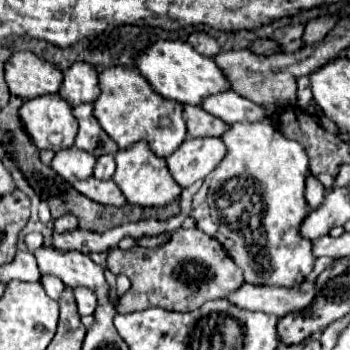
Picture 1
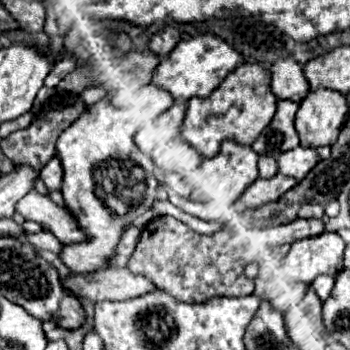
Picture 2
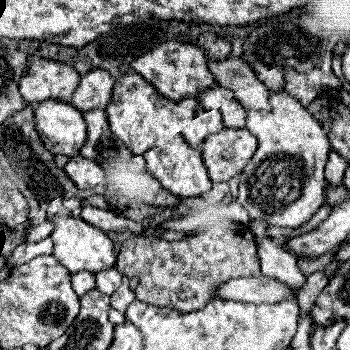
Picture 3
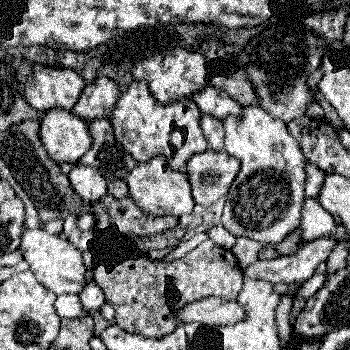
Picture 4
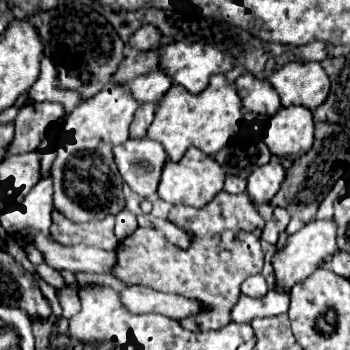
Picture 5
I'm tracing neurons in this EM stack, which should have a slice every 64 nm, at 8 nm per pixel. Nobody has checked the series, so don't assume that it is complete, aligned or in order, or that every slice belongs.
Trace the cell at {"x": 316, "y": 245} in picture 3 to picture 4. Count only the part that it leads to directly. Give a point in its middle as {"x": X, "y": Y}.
{"x": 297, "y": 269}

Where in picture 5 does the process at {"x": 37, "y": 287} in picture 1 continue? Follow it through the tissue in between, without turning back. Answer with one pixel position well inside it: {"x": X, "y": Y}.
{"x": 334, "y": 318}

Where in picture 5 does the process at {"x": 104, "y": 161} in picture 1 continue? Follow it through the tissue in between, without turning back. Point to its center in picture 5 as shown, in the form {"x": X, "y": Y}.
{"x": 233, "y": 185}

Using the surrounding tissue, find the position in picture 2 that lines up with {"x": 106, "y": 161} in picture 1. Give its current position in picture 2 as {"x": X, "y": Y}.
{"x": 267, "y": 157}

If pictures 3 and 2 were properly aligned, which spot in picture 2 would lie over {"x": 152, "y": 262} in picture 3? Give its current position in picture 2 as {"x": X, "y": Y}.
{"x": 240, "y": 255}

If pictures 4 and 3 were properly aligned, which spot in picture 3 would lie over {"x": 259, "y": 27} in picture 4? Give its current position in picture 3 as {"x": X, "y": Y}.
{"x": 256, "y": 19}

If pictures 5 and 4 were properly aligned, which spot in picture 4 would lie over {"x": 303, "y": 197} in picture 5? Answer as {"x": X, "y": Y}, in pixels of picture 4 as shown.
{"x": 51, "y": 201}

